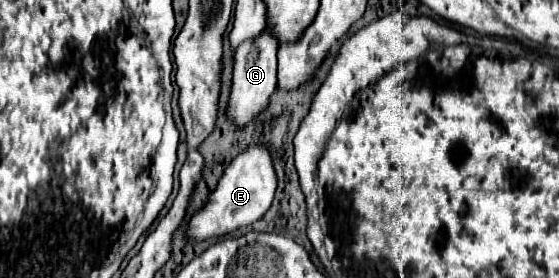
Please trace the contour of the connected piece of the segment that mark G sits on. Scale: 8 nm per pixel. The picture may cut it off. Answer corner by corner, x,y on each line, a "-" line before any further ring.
264,29
258,37
246,39
236,49
236,65
234,65
234,85
230,95
228,113
236,121
236,125
244,125
254,119
270,101
272,91
276,89
276,53
278,53
278,39
274,33

